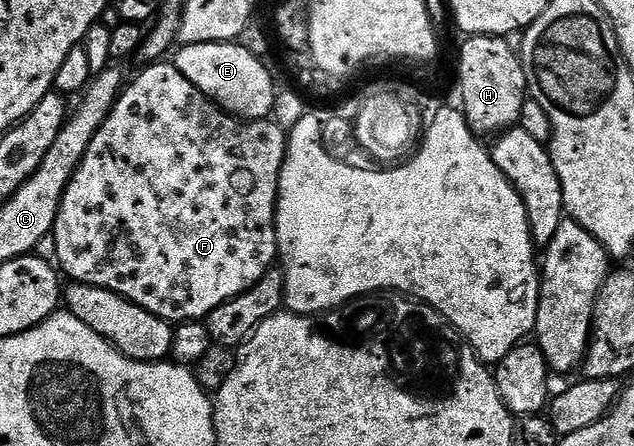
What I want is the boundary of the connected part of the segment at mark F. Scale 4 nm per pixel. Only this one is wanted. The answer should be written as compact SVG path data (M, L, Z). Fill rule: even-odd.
M150 63L145 68L131 85L129 82L123 88L106 121L95 131L88 151L64 191L52 230L54 253L61 272L65 276L67 273L71 282L116 292L169 323L202 321L216 307L248 292L265 273L271 272L273 265L270 264L275 264L278 240L274 230L274 206L278 203L278 176L286 158L287 134L273 120L247 121L223 111L195 85L188 83L172 63Z

